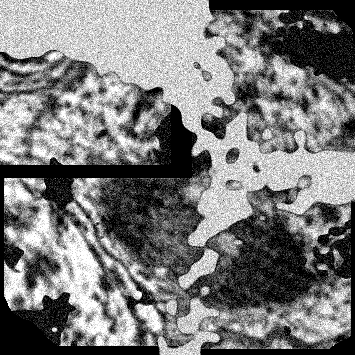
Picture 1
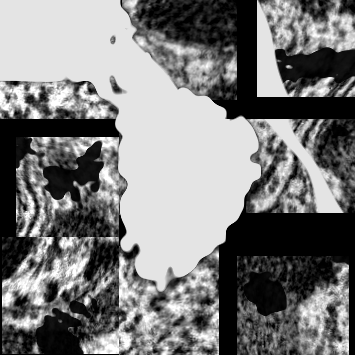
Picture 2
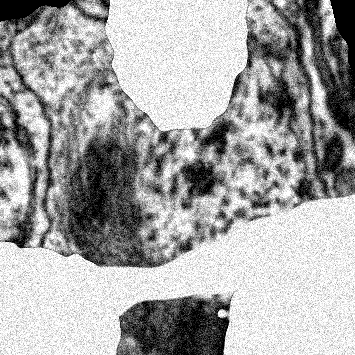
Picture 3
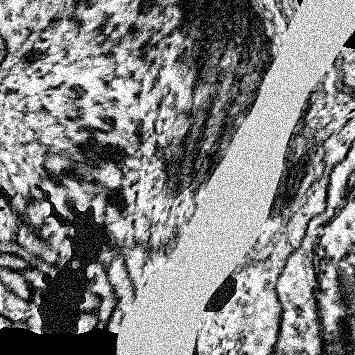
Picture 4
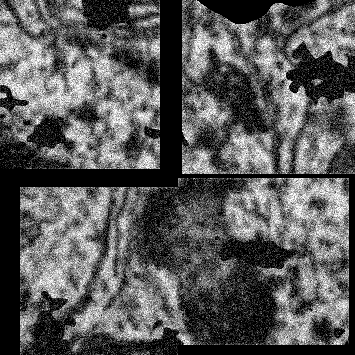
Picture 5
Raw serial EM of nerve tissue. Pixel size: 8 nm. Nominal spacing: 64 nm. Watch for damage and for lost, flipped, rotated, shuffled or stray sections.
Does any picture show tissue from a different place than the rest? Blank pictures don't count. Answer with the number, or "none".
none

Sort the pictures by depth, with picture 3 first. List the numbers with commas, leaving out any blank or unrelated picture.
3, 4, 1, 5, 2

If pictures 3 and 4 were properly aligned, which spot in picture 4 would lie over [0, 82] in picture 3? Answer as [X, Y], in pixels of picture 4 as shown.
[308, 325]

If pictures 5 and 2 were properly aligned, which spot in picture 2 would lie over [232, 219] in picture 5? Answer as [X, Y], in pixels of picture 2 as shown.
[303, 319]

